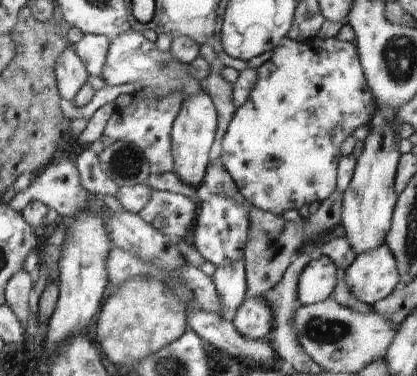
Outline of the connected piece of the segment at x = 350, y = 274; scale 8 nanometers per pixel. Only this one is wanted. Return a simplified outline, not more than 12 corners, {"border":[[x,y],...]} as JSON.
{"border":[[386,243],[356,256],[345,272],[371,306],[401,285]]}

